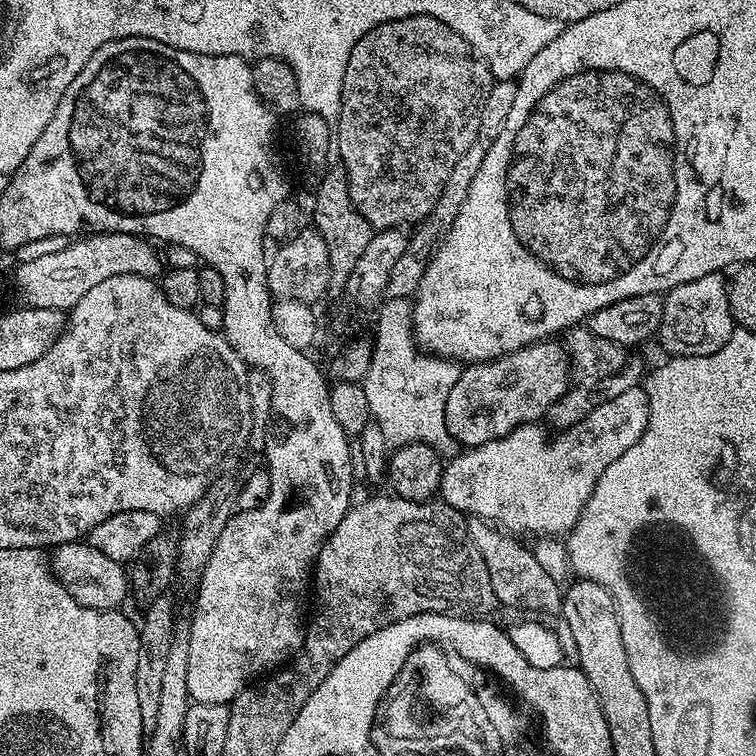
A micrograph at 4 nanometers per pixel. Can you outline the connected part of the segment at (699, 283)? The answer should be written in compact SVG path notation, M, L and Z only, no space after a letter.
M711 272L702 278L694 278L694 282L672 288L664 296L658 341L669 357L714 354L726 346L733 331L732 303L728 300L728 284L721 273Z

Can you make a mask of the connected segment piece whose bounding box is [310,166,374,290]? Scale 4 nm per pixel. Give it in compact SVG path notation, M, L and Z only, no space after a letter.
M329 167L323 173L325 176L321 178L320 185L316 188L316 201L312 204L312 212L310 208L310 220L316 231L322 234L326 242L326 250L330 250L330 270L332 271L330 285L333 289L340 290L350 278L350 270L354 270L358 257L366 251L366 246L370 246L374 229L354 206L350 198L348 176L344 173L343 167L335 167Z

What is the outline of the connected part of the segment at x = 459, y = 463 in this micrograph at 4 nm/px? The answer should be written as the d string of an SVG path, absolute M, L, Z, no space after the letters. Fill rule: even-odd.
M637 386L618 394L618 398L602 402L582 422L557 431L553 440L543 423L518 426L494 442L453 455L444 466L439 499L469 517L491 522L495 516L502 516L502 498L516 498L516 492L589 492L592 495L606 466L622 458L642 438L649 414L648 395L643 387Z

